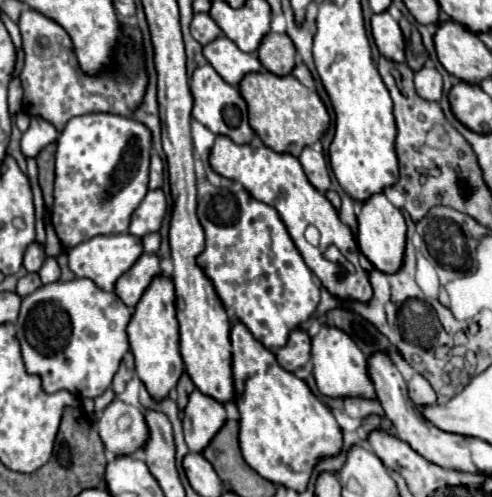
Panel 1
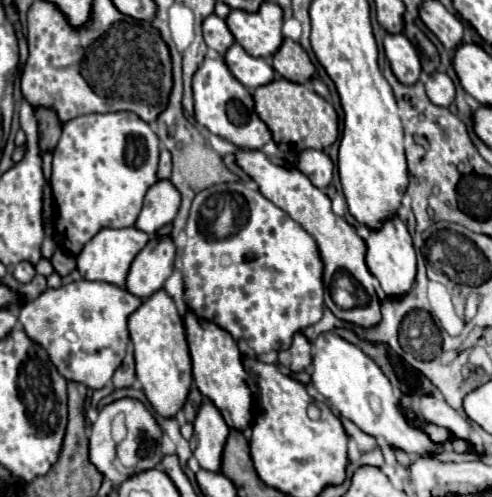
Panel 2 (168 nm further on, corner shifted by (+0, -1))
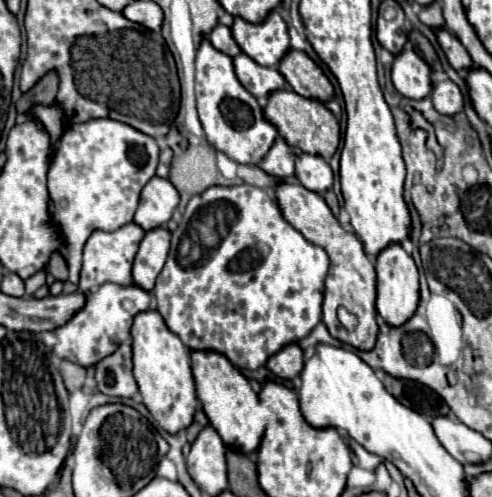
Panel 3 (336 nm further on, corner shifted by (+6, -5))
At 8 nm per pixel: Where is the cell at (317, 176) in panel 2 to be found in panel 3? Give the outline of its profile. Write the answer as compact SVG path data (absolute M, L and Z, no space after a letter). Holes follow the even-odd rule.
M300 153L296 157L296 179L314 193L324 193L334 183L334 173L330 165L320 155Z

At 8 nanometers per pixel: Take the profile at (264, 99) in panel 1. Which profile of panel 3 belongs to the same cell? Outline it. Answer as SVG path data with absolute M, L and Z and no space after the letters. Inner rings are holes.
M290 89L274 91L268 97L264 117L276 125L278 133L286 139L286 143L290 147L300 149L304 153L320 155L320 157L324 157L328 161L336 153L336 149L340 145L340 125L338 125L338 119L330 113L330 109L326 113L326 107L320 101L306 99L306 97L290 91Z

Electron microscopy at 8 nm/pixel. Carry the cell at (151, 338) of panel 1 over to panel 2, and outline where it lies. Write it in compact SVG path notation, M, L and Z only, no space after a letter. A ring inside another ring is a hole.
M156 291L142 305L130 315L128 331L134 345L134 359L136 359L136 377L142 383L142 391L154 411L162 417L174 417L190 391L192 383L192 365L188 343L184 335L182 317L176 309L174 299L164 291Z

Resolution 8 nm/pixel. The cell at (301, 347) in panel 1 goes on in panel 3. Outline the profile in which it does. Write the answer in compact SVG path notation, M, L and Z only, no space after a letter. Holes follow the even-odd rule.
M290 343L286 345L282 351L278 351L276 355L272 355L266 363L266 367L280 379L294 379L296 375L300 375L302 367L304 367L304 357L302 357L302 349L298 347L298 343Z

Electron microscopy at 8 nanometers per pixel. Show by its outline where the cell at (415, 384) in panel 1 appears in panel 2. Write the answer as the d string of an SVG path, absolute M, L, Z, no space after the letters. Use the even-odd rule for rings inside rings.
M422 395L420 397L420 415L428 423L450 429L454 433L454 437L468 439L468 435L470 435L468 421L458 411L454 411L446 401L442 401L434 395Z

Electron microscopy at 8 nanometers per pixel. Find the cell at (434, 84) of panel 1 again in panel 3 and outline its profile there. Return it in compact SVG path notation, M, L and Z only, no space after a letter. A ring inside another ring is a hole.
M452 81L436 83L430 99L434 103L434 109L442 115L456 115L464 109L464 95Z

